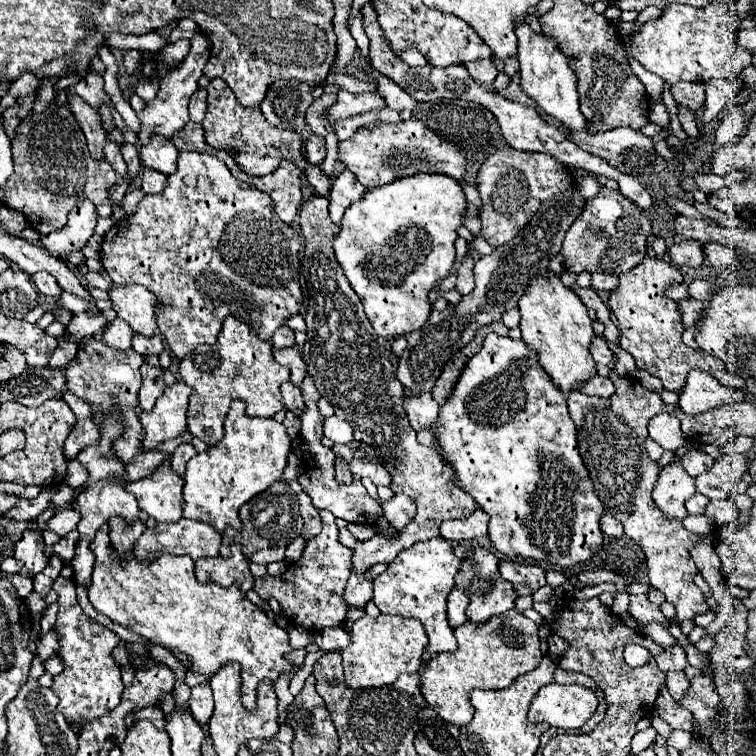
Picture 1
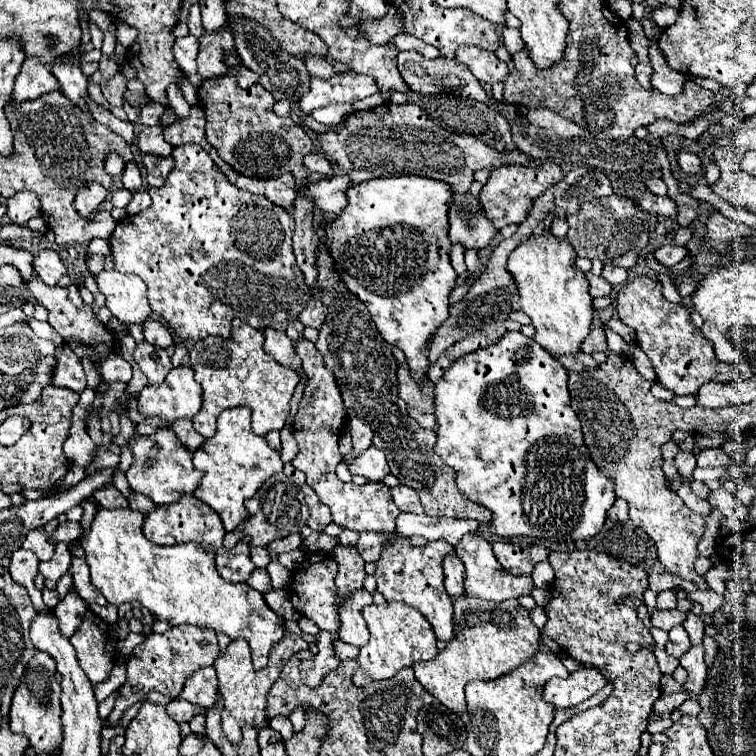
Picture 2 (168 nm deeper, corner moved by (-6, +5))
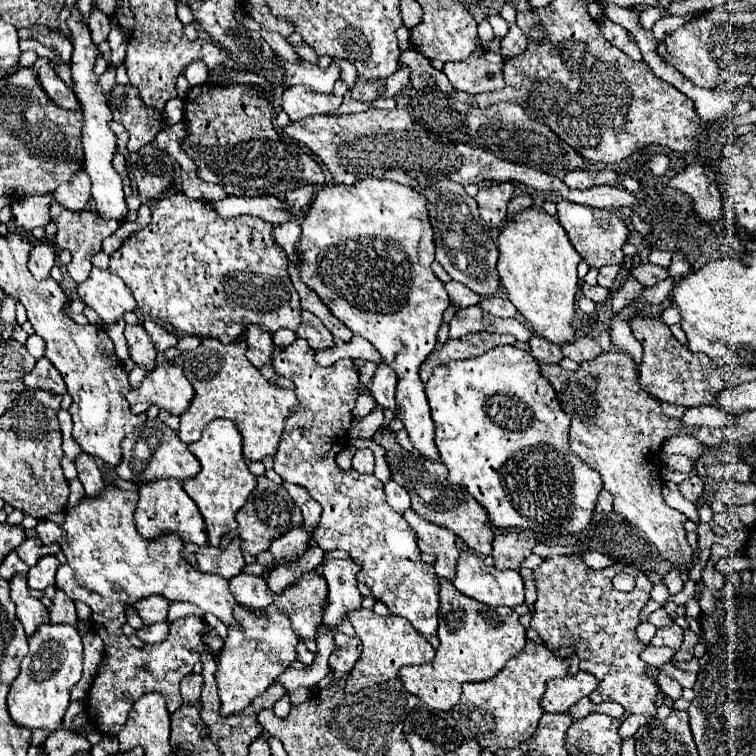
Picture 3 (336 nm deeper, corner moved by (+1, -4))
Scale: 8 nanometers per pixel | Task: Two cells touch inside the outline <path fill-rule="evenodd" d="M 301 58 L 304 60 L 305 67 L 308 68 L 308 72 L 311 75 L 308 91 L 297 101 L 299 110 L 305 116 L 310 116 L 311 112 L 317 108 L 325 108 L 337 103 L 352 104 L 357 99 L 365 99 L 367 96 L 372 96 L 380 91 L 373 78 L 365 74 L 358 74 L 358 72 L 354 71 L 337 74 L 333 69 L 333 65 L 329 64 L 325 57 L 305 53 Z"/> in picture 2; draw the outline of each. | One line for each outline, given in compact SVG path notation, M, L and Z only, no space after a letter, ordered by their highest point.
M305 53L301 58L304 60L305 67L308 68L311 77L329 79L336 76L333 65L329 64L329 62L325 60L325 57Z
M354 71L336 73L329 79L311 77L308 91L299 98L297 104L301 113L310 116L317 108L337 103L352 104L357 99L365 99L379 91L380 88L370 76Z

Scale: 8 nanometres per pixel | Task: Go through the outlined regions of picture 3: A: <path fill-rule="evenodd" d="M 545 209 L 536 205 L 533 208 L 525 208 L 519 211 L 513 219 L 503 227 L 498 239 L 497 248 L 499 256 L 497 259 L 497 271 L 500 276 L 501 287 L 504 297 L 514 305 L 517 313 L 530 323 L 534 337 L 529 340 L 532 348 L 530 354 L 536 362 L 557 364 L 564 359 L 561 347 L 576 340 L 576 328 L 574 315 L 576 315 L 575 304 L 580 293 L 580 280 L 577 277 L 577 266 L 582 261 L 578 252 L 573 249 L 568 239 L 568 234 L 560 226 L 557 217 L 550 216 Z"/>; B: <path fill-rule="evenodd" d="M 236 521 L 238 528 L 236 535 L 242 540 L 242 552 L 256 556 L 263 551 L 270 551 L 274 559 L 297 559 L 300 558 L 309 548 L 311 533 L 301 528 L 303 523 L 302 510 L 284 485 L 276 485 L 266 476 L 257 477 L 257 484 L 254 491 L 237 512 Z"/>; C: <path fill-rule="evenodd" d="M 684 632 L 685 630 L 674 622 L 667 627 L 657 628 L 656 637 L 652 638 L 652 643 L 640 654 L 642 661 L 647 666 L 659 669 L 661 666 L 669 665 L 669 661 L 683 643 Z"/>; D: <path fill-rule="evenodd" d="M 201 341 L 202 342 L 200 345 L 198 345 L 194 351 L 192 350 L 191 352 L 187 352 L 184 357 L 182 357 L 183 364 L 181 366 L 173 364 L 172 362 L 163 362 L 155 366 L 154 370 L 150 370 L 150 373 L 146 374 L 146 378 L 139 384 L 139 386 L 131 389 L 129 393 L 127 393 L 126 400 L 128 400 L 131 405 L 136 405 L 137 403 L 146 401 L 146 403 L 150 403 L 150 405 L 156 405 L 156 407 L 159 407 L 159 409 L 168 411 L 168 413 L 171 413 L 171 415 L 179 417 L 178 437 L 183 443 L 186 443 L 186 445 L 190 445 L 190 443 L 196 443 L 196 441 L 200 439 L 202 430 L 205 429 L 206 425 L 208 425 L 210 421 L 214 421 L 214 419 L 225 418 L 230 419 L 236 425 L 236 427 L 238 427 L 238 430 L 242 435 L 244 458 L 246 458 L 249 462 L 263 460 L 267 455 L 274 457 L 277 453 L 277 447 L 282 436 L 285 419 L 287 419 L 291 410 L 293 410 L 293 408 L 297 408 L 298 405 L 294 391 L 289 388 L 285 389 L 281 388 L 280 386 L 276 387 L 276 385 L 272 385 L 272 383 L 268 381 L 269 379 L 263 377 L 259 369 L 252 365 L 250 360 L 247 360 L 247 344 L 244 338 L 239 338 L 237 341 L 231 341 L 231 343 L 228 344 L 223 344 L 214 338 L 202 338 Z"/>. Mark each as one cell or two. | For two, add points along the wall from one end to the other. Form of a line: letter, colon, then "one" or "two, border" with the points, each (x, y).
A: two, border (535, 334), (548, 340), (560, 347)
B: two, border (300, 527), (297, 526), (287, 530), (273, 540), (269, 544), (269, 550)
C: two, border (648, 644), (667, 646), (675, 650)
D: two, border (181, 366), (183, 375), (191, 385), (194, 394), (189, 407), (178, 416)

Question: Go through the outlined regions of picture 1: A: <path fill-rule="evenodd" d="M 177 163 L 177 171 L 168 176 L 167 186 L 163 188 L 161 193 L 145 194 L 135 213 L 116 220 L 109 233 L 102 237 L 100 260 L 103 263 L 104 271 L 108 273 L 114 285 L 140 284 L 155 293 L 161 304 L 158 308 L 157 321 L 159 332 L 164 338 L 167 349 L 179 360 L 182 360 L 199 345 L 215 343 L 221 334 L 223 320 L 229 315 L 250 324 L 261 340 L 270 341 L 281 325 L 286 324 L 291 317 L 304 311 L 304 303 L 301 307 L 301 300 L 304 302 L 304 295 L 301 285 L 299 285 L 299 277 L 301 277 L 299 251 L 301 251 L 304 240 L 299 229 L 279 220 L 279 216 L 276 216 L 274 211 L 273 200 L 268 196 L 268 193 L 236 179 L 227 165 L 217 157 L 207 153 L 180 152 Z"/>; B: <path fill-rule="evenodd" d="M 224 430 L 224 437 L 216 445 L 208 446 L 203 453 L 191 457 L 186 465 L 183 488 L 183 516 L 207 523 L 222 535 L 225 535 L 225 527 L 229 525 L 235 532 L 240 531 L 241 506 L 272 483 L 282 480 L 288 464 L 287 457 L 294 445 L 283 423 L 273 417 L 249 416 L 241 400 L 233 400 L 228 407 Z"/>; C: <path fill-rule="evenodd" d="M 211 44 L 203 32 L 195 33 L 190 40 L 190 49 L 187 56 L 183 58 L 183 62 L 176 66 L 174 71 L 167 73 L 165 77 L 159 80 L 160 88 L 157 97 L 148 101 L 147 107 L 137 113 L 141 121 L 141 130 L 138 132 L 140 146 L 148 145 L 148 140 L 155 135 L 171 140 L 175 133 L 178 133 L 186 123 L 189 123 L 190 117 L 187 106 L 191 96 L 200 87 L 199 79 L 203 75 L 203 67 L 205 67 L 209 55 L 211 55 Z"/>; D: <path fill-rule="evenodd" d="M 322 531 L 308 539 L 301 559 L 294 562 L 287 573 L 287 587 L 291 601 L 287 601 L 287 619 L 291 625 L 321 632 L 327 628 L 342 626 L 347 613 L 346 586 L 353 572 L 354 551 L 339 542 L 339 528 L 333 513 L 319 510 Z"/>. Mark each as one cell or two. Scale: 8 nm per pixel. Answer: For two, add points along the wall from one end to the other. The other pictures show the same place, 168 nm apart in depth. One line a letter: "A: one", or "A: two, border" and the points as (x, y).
A: one
B: one
C: one
D: one

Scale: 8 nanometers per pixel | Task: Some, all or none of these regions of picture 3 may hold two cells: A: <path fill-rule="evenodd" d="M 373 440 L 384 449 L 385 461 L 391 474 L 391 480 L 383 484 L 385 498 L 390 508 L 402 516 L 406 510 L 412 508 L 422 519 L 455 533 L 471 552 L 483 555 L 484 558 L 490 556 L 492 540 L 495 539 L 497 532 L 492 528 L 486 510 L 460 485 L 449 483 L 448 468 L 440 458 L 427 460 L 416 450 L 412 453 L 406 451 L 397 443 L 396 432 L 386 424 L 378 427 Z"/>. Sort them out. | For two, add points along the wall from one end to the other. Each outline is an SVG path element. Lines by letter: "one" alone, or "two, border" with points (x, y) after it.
A: two, border (390, 480), (396, 481), (408, 493), (411, 507)

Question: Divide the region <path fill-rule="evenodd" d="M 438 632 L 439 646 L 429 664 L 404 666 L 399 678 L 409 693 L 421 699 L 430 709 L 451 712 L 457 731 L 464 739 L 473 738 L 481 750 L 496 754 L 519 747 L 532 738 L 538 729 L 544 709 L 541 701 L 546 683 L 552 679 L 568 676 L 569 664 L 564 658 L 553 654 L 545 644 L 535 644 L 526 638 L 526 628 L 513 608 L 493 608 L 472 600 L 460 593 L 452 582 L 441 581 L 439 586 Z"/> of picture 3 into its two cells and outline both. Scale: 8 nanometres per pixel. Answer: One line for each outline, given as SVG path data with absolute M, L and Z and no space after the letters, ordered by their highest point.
M441 581L439 586L439 614L438 632L439 646L435 650L435 657L429 664L418 666L404 666L399 671L399 678L409 693L421 699L430 709L451 712L451 709L460 701L462 684L487 681L495 677L504 668L506 662L518 655L527 643L526 628L520 623L520 616L513 608L498 606L493 608L472 600L460 593L452 582Z
M527 640L522 652L507 661L504 668L495 677L491 677L487 681L462 684L460 701L451 709L457 731L463 735L464 739L476 739L481 750L493 754L519 747L524 741L532 738L535 730L538 729L539 721L545 712L541 701L546 683L552 679L567 677L568 670L568 662L564 658L555 656L553 650L548 649L545 644L536 645Z

